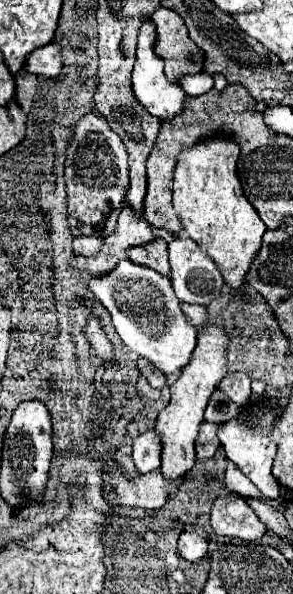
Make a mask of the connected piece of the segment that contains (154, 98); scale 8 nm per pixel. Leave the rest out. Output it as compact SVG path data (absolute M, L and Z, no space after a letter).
M144 17L142 27L140 27L140 35L138 35L138 53L136 53L136 63L134 63L134 71L132 71L132 91L136 95L136 99L146 107L146 111L150 111L150 115L160 117L162 121L166 119L174 119L176 115L182 113L184 109L184 101L186 101L186 93L182 91L180 85L172 85L166 75L164 75L164 63L158 61L158 57L154 55L154 41L156 39L156 27L152 17Z

